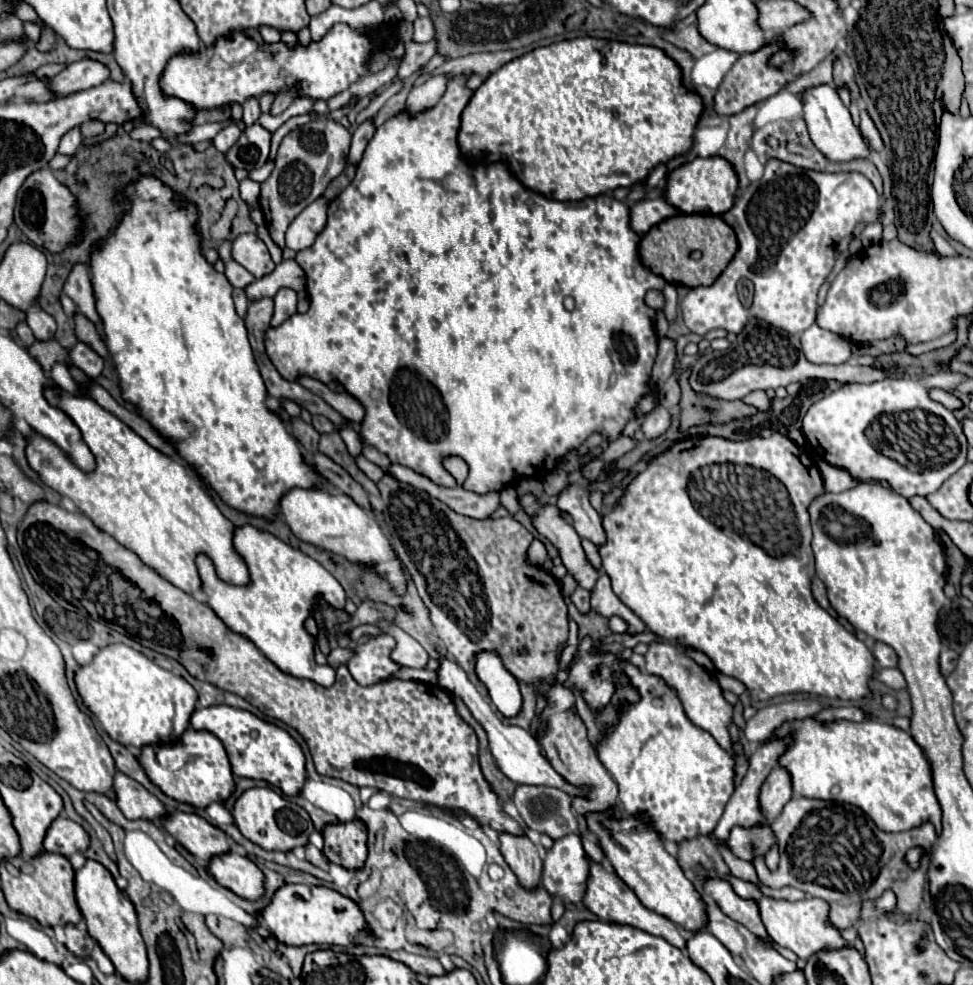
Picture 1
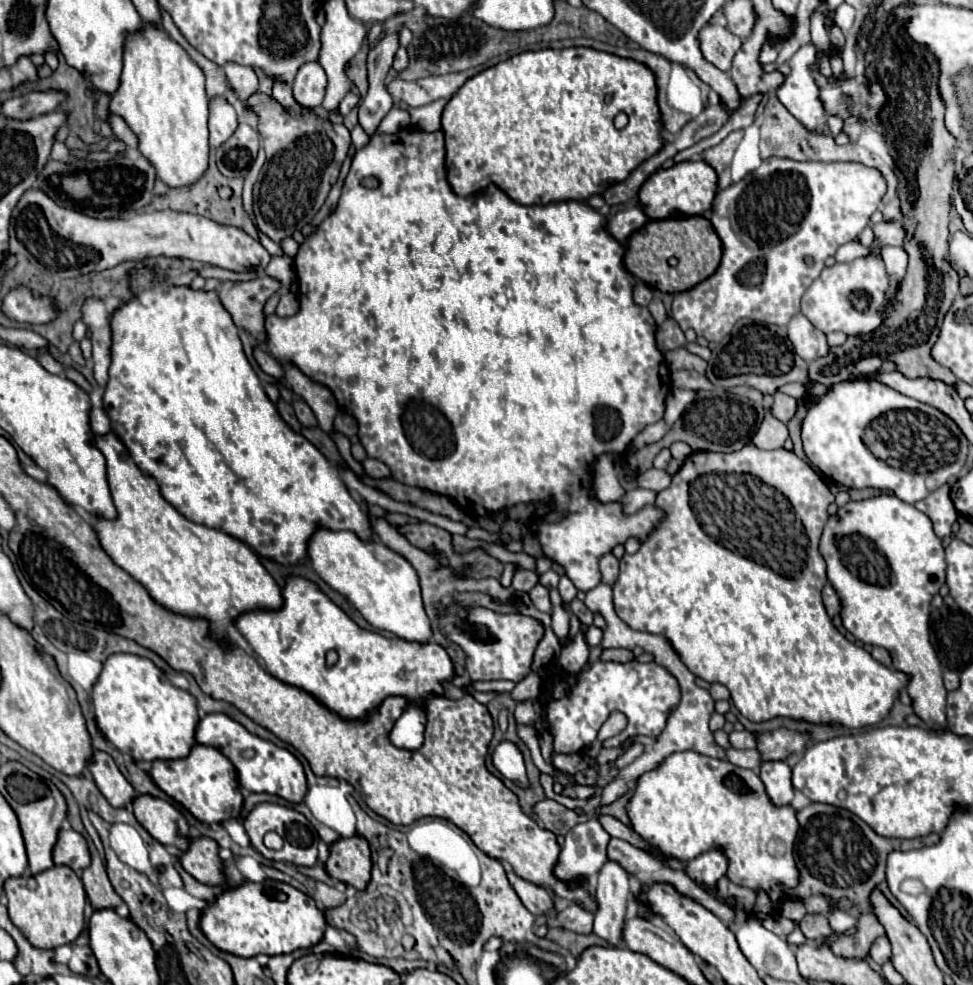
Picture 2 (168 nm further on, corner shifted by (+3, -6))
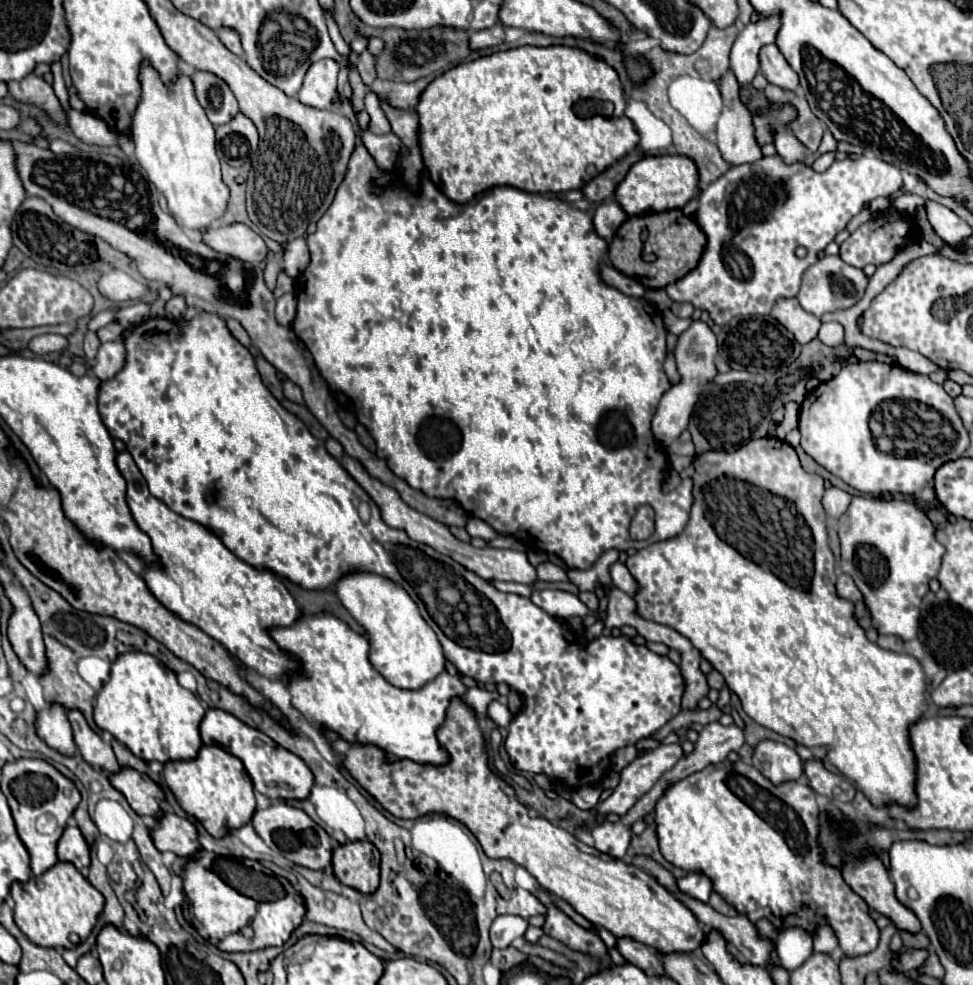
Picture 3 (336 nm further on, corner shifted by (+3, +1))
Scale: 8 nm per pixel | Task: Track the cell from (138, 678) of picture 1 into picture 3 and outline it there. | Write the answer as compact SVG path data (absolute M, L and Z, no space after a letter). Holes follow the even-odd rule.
M142 652L120 654L112 664L110 680L98 692L94 722L98 728L108 730L116 740L124 742L134 756L162 764L172 760L192 760L202 748L198 732L204 708L200 700L176 680L176 674L168 670L158 658Z

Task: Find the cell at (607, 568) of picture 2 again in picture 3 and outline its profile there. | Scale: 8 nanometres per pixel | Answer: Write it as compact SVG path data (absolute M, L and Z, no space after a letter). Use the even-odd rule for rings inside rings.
M616 562L610 568L610 574L612 574L612 582L616 584L616 588L620 588L622 592L626 592L628 596L636 596L638 594L640 586L638 586L638 582L634 580L634 576L630 574L630 570L624 564Z

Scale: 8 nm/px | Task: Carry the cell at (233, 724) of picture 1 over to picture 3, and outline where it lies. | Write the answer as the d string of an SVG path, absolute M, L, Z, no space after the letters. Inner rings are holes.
M210 708L200 724L200 734L204 744L216 744L224 748L226 752L234 754L242 760L246 772L252 778L254 788L264 794L270 800L304 800L310 796L310 790L314 786L314 774L306 766L302 758L288 752L286 748L278 746L272 738L268 738L264 732L246 726L242 720L234 718L232 714L226 714L224 710Z

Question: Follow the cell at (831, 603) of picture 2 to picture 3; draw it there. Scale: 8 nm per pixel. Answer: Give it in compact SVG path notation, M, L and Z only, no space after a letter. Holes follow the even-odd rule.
M840 574L840 576L838 576L836 590L838 590L838 594L840 594L842 598L846 598L846 600L852 600L852 602L862 600L862 592L858 590L858 586L854 584L854 580L852 580L848 574Z

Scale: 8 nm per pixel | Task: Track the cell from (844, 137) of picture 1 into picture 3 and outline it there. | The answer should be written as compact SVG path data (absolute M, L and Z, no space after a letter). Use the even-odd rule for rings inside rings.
M766 44L758 52L760 70L764 72L770 84L776 84L784 90L798 90L798 74L790 68L790 64L782 58L780 50L774 44Z

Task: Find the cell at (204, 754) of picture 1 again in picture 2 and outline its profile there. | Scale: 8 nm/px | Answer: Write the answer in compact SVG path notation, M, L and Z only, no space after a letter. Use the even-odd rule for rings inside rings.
M194 745L190 755L176 761L154 761L150 769L152 781L174 801L186 807L196 819L204 823L220 823L240 815L242 793L234 765L214 747Z

